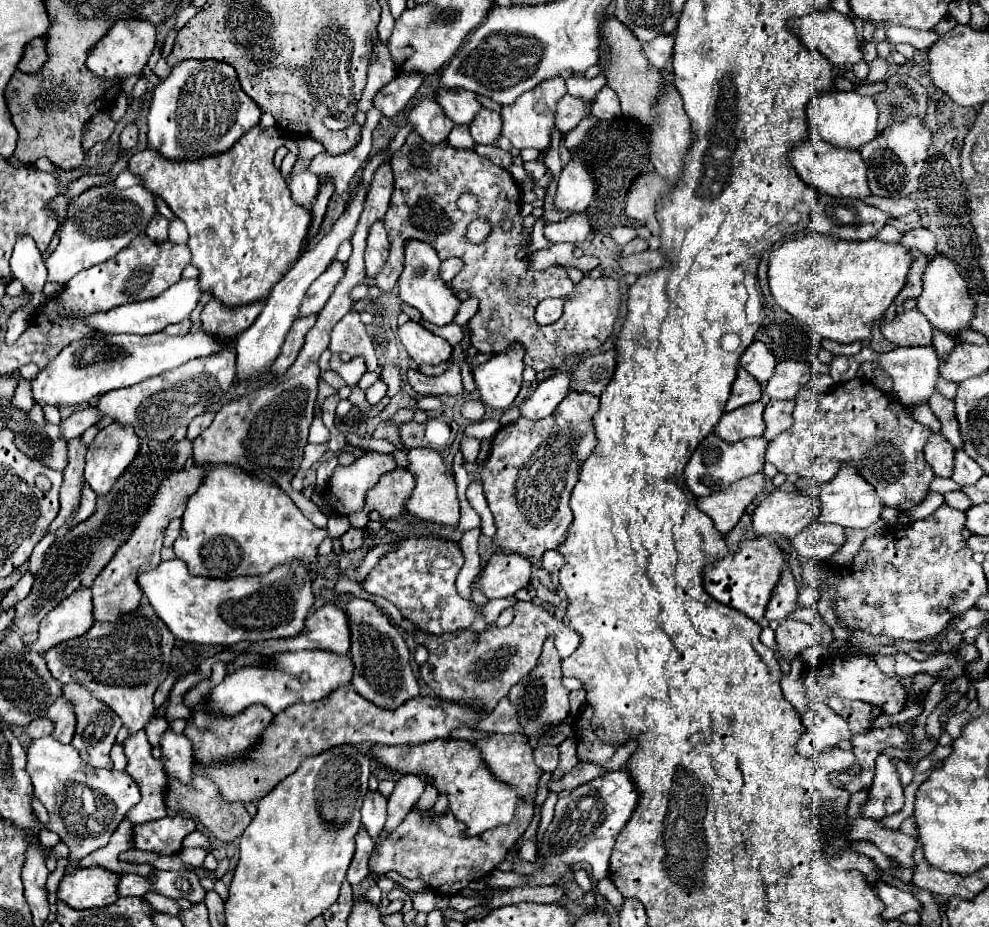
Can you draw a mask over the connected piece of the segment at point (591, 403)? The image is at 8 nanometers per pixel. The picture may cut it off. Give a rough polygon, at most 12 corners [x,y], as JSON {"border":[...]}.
{"border":[[599,396],[519,418],[465,466],[501,552],[565,542]]}

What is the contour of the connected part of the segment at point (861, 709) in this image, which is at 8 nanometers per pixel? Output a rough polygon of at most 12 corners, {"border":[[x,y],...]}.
{"border":[[831,698],[827,704],[865,734],[883,714],[861,700]]}

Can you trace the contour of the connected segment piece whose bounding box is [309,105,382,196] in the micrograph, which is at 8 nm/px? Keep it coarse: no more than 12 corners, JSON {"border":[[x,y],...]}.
{"border":[[373,105],[363,138],[349,154],[317,154],[309,172],[333,182],[333,196],[349,184],[367,162],[372,132],[382,118]]}

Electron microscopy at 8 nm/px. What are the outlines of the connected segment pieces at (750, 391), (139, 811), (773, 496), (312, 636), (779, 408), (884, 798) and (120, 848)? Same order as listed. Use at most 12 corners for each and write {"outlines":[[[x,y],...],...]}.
{"outlines":[[[739,367],[727,412],[761,398],[761,384]],[[145,730],[123,744],[127,772],[141,788],[133,824],[167,816],[167,774]],[[785,482],[753,512],[757,536],[795,538],[815,502]],[[325,604],[297,638],[253,644],[249,654],[349,652],[349,626],[339,606]],[[771,400],[763,414],[765,440],[789,430],[791,400]],[[877,758],[861,816],[879,820],[899,812],[905,796],[897,766]],[[131,838],[113,840],[81,860],[120,874],[148,876],[156,869],[146,863],[117,860],[133,844]]]}

